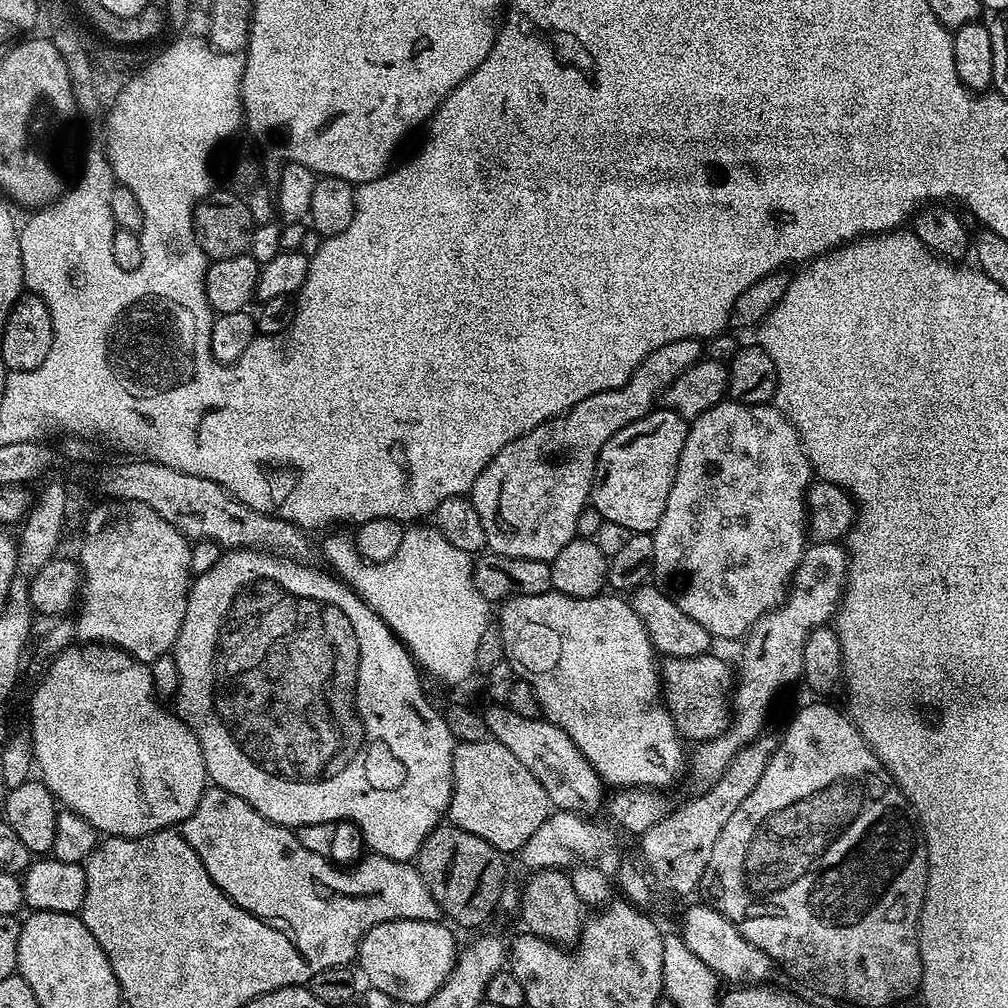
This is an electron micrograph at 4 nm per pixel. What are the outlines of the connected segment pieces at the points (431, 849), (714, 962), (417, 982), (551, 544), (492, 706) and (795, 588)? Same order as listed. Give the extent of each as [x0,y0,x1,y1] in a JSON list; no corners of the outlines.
[[414,822,506,928],[678,902,774,982],[358,920,458,1006],[470,340,702,561],[482,702,606,814],[690,542,848,782]]

